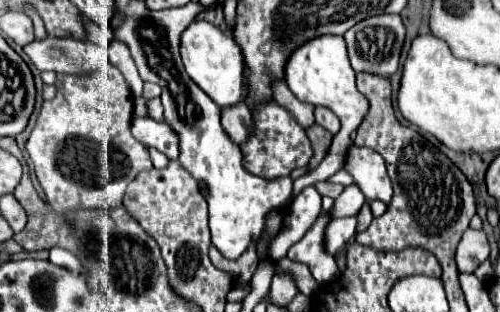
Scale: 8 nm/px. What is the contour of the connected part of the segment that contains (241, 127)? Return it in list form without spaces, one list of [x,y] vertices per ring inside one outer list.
[[[239,102],[233,106],[221,108],[221,126],[235,144],[241,144],[243,140],[247,140],[251,132],[251,114],[247,104]]]

